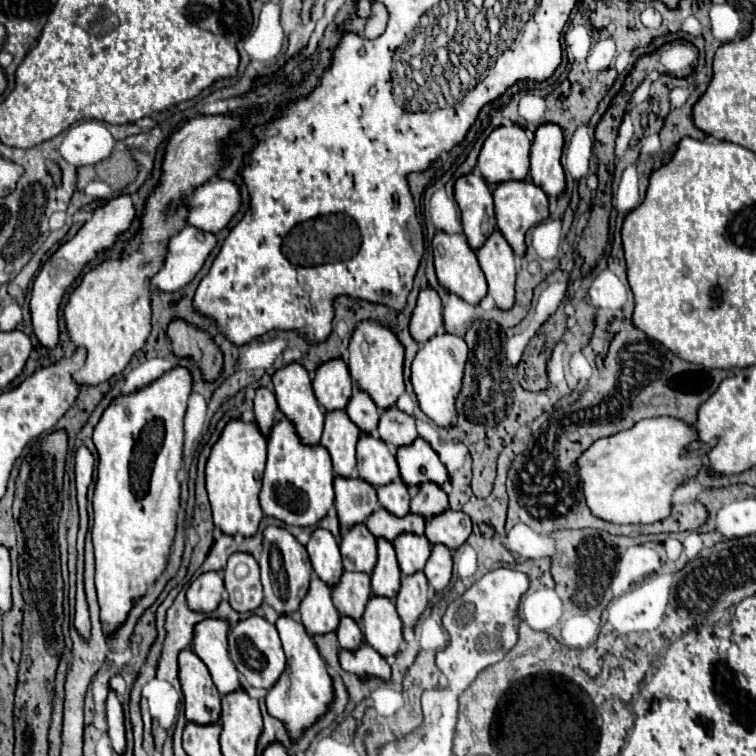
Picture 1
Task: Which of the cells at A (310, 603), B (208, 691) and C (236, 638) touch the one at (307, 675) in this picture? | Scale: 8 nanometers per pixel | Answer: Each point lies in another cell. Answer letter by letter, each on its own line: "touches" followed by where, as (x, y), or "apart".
A: touches (304, 627)
B: apart
C: touches (283, 653)

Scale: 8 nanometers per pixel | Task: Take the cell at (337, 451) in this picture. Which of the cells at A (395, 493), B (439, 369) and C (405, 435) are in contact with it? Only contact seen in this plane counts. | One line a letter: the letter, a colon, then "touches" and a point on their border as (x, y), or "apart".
A: apart
B: apart
C: apart

